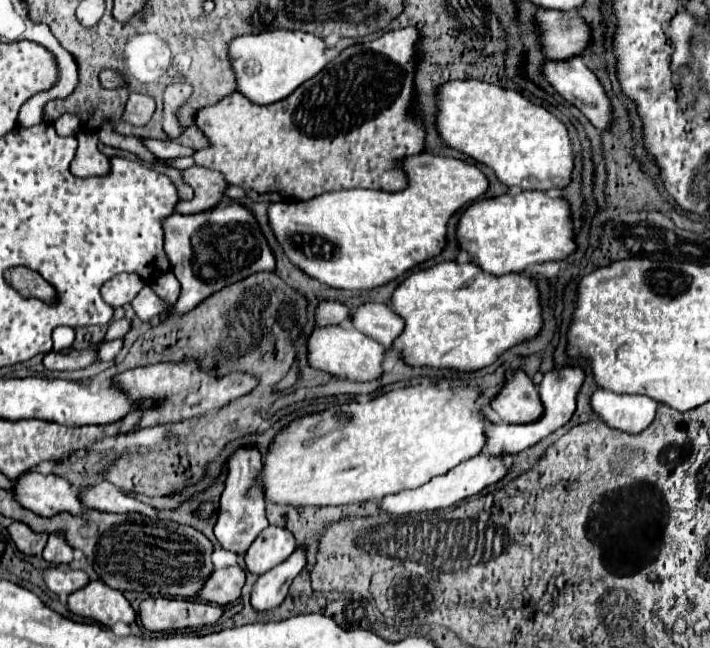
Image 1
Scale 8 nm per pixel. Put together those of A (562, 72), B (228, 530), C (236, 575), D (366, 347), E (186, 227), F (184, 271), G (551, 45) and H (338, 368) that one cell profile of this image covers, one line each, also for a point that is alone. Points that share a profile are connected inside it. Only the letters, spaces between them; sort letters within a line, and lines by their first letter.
A
B
C
D H
E F
G

